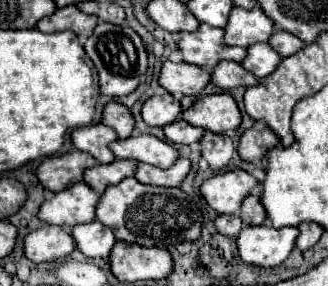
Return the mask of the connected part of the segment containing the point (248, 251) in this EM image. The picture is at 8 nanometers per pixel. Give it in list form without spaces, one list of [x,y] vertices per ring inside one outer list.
[[[244,226],[236,238],[240,258],[254,266],[278,266],[294,248],[298,228],[272,228],[272,226]]]

